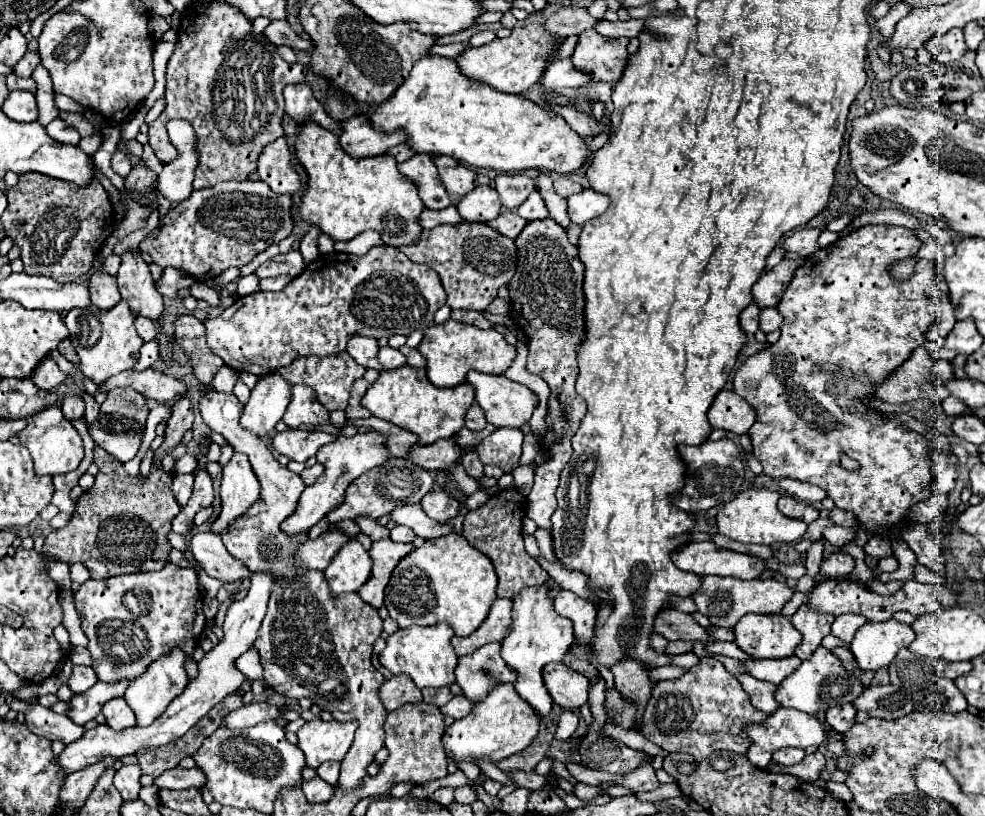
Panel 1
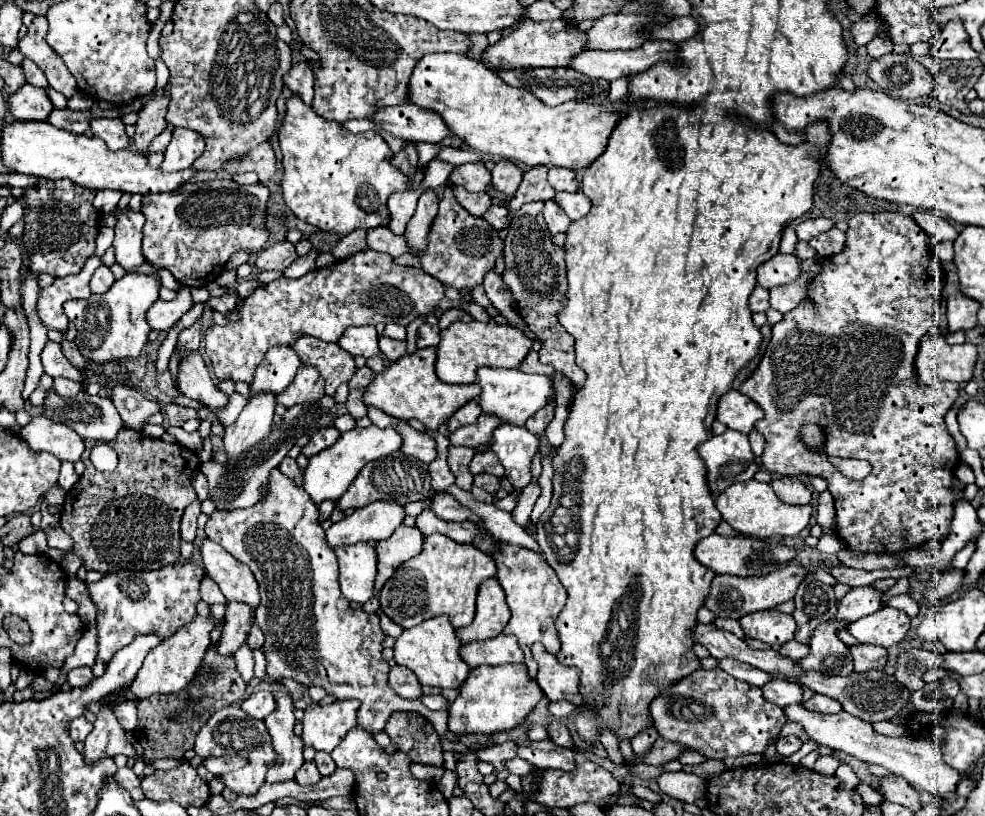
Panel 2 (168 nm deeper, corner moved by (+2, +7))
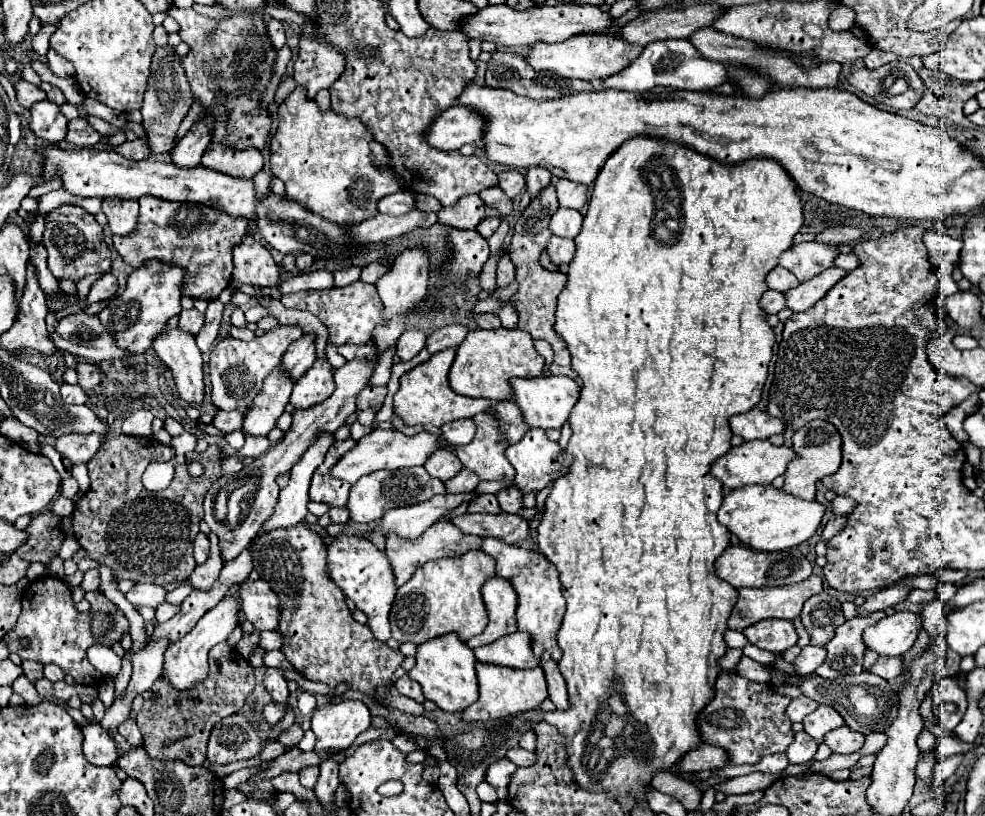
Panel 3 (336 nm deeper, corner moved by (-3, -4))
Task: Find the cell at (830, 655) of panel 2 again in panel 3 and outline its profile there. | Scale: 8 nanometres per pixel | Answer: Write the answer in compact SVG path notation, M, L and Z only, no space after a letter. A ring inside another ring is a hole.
M875 611L865 617L853 617L835 629L835 637L825 645L827 659L817 667L817 675L823 679L835 679L839 675L853 675L863 671L863 655L867 651L863 643L863 631L883 619L883 611Z

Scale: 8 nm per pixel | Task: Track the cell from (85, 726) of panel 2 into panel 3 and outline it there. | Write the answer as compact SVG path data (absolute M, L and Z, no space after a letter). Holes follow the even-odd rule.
M91 723L83 727L85 743L83 751L89 763L97 767L111 767L117 761L117 745L115 741L107 735L107 731L99 723Z

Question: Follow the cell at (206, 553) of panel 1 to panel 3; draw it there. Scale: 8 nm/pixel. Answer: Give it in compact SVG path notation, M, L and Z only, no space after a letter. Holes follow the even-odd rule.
M245 581L239 589L241 599L241 611L245 613L247 621L253 623L259 631L277 631L281 609L279 609L279 597L273 593L271 585L267 581Z

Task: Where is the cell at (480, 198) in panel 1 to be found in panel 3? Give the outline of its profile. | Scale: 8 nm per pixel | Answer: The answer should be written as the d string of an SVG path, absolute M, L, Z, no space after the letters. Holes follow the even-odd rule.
M465 195L455 205L443 207L439 213L439 223L453 229L475 229L485 217L485 205L479 195Z

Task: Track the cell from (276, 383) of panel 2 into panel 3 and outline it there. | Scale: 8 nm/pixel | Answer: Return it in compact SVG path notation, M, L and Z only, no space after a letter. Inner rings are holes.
M305 333L301 339L293 341L283 357L283 365L285 369L289 369L289 375L293 379L299 379L317 359L315 357L315 335L313 333Z

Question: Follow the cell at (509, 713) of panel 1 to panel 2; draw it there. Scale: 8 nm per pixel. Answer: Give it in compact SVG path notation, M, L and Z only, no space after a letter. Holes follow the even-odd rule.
M524 664L504 666L478 666L470 670L466 682L460 688L460 696L452 702L448 714L448 730L456 736L462 734L496 734L516 728L536 708L544 692L536 682L528 682Z

